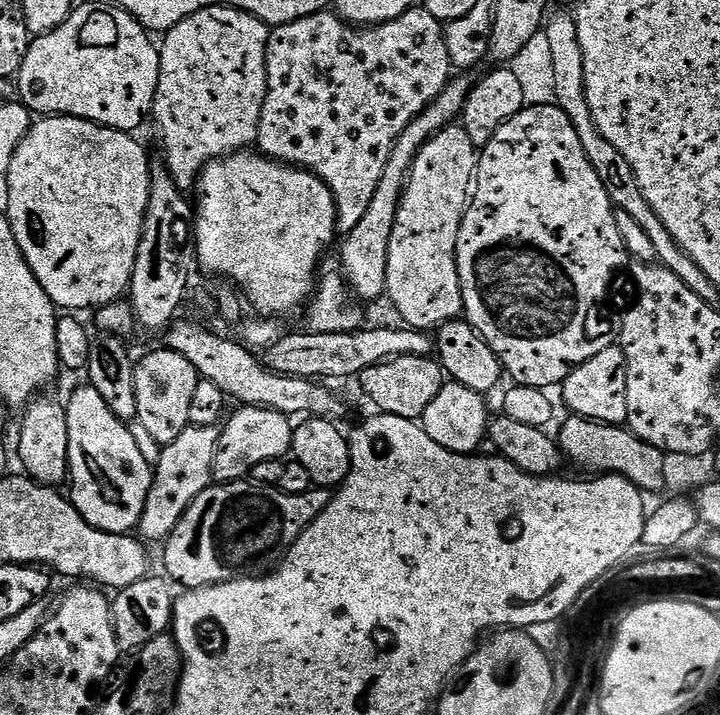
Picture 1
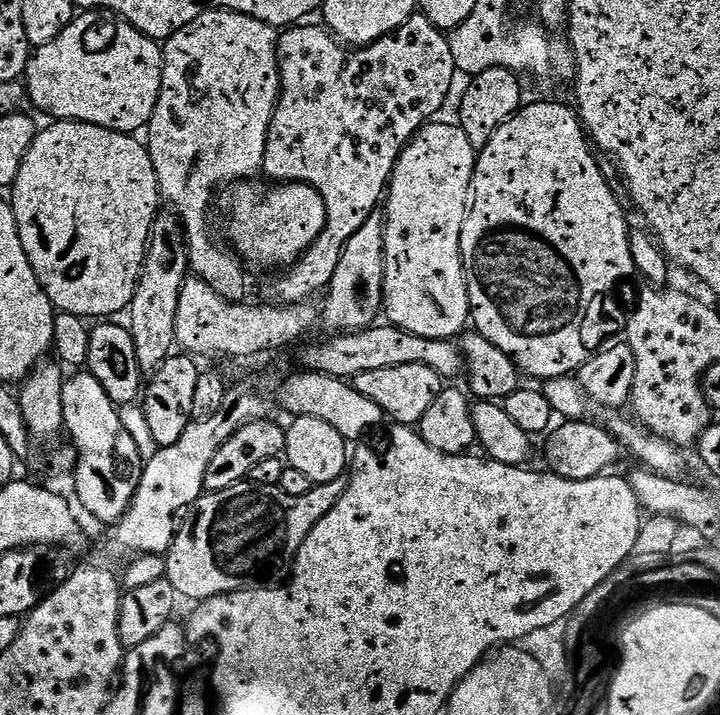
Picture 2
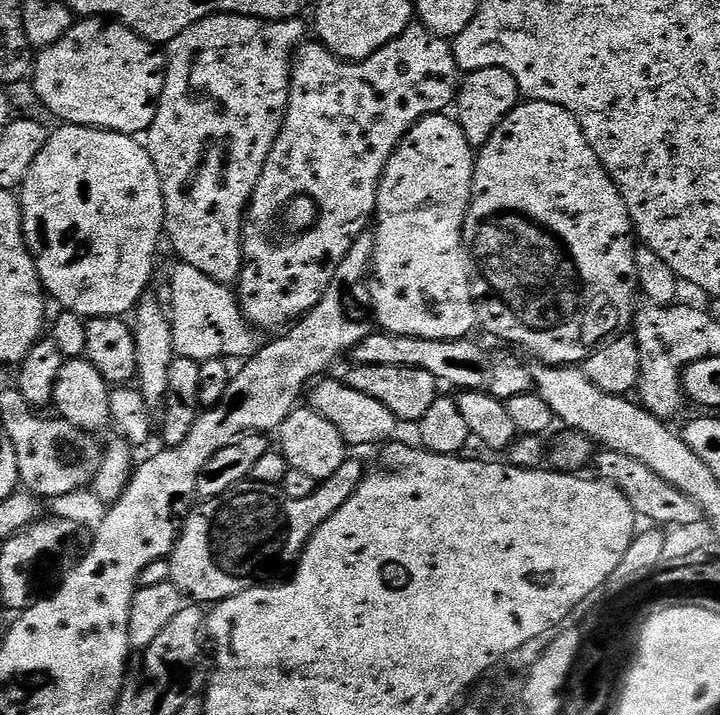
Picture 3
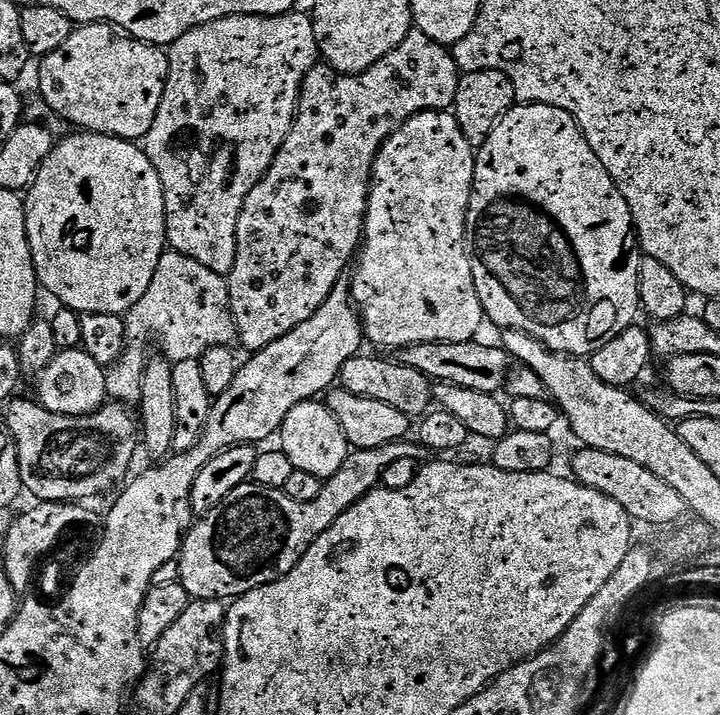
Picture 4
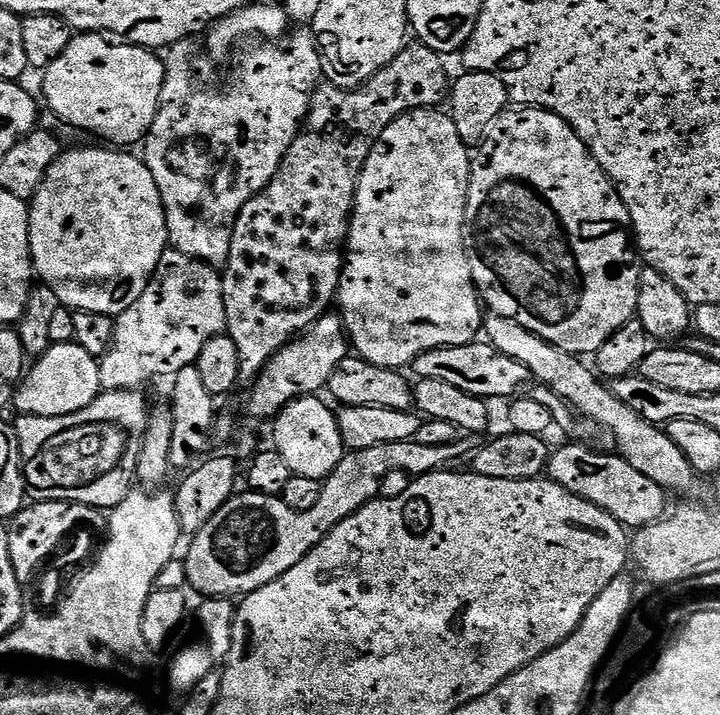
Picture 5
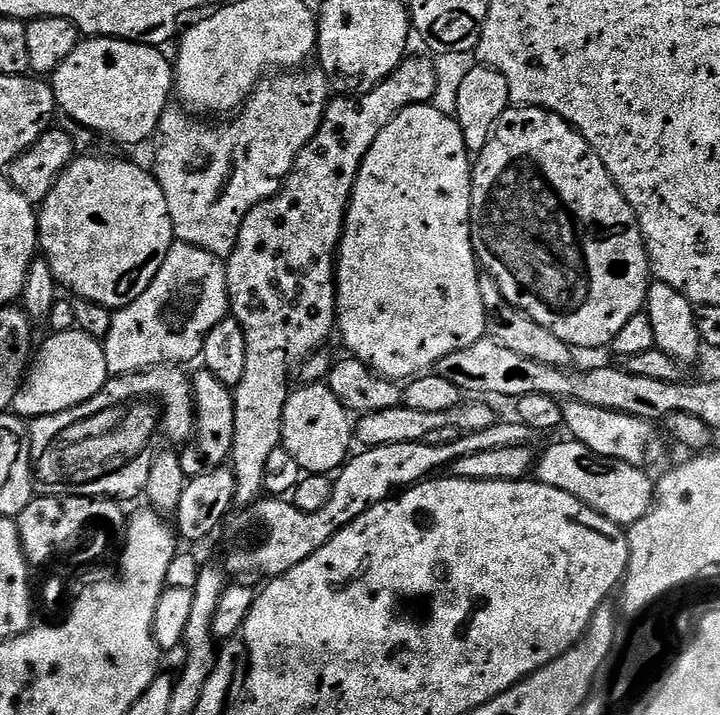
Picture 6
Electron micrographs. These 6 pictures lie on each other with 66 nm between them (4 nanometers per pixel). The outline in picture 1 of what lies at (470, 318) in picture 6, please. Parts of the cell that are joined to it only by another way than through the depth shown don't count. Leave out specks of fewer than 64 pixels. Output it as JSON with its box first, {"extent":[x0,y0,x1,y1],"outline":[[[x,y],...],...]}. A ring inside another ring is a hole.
{"extent":[386,126,478,330],"outline":[[[449,126],[443,128],[434,138],[430,138],[422,146],[422,150],[414,158],[412,169],[408,172],[408,184],[404,187],[404,193],[398,206],[398,216],[394,218],[394,232],[390,234],[390,258],[386,266],[386,296],[392,299],[392,304],[396,307],[396,312],[401,316],[403,323],[409,328],[417,330],[435,330],[441,324],[457,319],[463,313],[464,303],[462,302],[462,290],[460,289],[460,279],[456,269],[456,243],[458,242],[458,230],[462,226],[462,218],[465,210],[468,209],[470,193],[474,188],[474,177],[476,175],[476,162],[478,159],[478,149],[474,142],[470,142],[470,134],[466,134],[463,126]]]}

